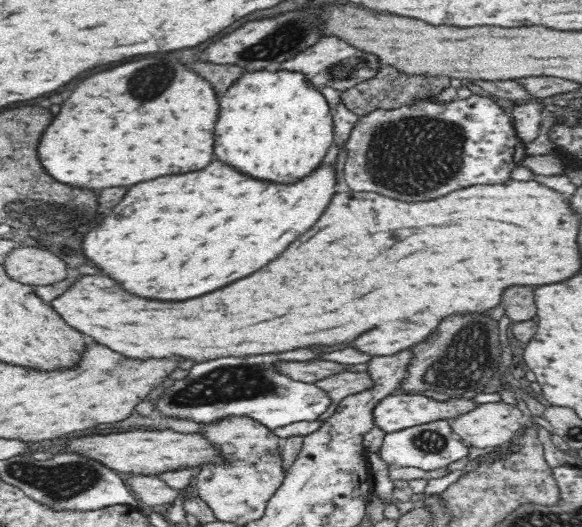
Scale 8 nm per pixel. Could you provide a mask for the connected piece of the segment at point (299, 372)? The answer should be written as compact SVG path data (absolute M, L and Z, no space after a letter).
M308 360L304 362L276 362L274 369L298 382L315 383L328 376L349 372L350 364L340 364L328 360Z

